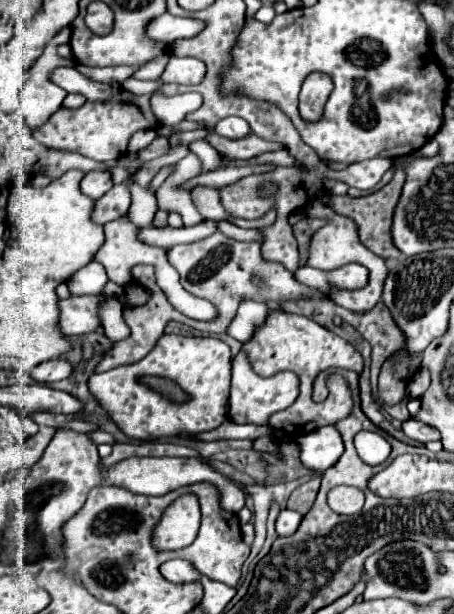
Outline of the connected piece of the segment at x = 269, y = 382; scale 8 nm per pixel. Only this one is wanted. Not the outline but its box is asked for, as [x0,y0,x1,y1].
[228,352,298,424]

